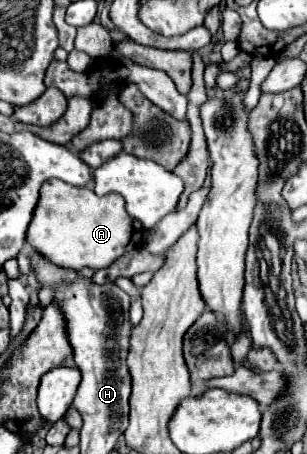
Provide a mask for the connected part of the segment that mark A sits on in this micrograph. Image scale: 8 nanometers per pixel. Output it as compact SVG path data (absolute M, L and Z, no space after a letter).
M49 179L49 183L41 187L41 199L35 207L33 223L29 225L29 231L27 231L27 241L31 243L31 247L35 251L41 251L41 255L45 255L51 263L73 267L73 269L89 267L93 271L113 265L123 253L139 247L141 240L142 231L136 231L133 227L133 219L125 211L125 199L121 199L121 195L111 193L111 195L99 197L89 187L73 187L59 179Z

